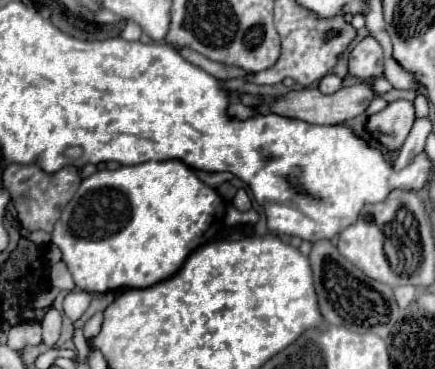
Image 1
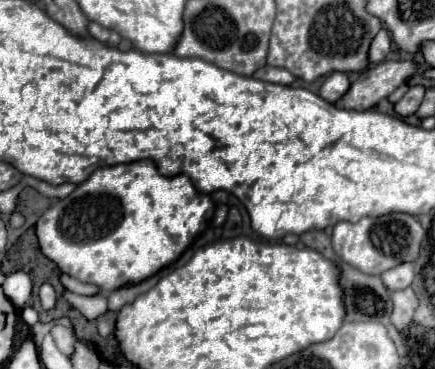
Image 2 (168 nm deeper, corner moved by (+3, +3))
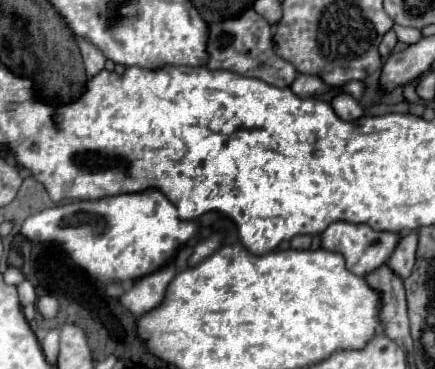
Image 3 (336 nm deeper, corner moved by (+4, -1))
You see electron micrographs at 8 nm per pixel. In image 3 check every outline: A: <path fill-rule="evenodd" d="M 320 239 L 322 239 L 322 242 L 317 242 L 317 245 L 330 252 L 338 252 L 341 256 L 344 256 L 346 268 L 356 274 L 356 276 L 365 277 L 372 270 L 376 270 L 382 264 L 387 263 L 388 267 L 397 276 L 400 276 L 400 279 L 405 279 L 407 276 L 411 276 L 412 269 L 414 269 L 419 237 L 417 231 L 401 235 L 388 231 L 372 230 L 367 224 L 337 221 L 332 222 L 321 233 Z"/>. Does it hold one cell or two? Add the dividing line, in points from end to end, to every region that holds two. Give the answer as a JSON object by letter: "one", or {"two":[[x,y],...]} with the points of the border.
{"A":{"two":[[401,235],[393,249],[387,262]]}}

